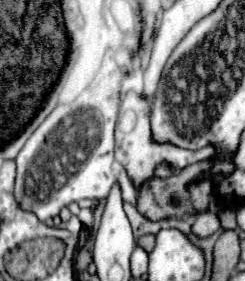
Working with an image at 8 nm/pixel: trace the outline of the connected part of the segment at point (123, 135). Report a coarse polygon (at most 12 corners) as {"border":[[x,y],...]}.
{"border":[[126,93],[114,155],[134,185],[158,165],[184,169],[212,147],[184,151],[152,143],[150,107]]}

